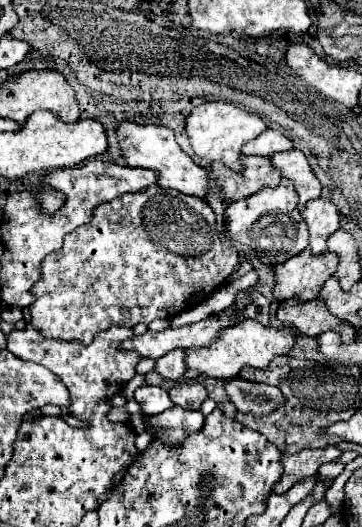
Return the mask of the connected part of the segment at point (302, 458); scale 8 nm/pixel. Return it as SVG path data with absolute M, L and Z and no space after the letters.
M327 446L327 448L305 448L297 454L291 456L281 456L281 464L285 468L281 482L277 482L277 486L273 488L275 494L287 492L293 484L301 482L303 478L315 476L319 466L331 460L337 460L341 456L341 450L335 446Z

